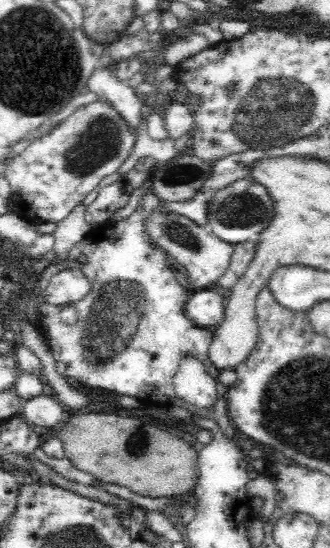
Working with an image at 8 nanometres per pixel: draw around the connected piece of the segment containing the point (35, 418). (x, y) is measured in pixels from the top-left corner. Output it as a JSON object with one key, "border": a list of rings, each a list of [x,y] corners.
{"border":[[[49,391],[25,401],[20,417],[27,423],[42,426],[42,428],[50,428],[65,418],[62,404]]]}

